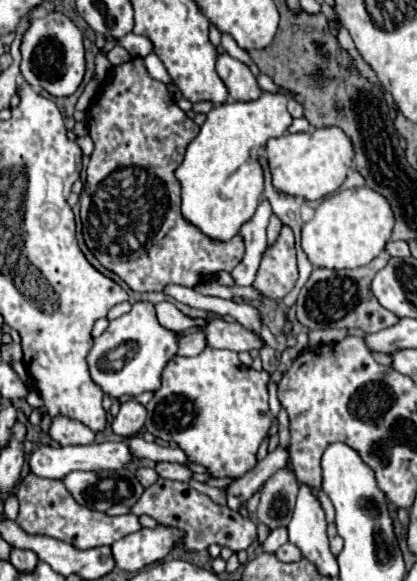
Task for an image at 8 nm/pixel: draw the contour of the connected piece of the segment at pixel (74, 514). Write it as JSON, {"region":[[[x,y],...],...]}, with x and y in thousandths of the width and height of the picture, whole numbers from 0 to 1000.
{"region":[[[62,818],[43,831],[38,855],[48,862],[48,883],[38,890],[38,900],[72,921],[110,921],[129,924],[139,931],[168,935],[182,945],[221,945],[240,938],[269,938],[269,931],[283,931],[288,924],[302,924],[336,910],[326,886],[297,886],[297,890],[264,890],[245,880],[211,876],[177,862],[168,845],[149,828],[115,828],[96,821]]]}

